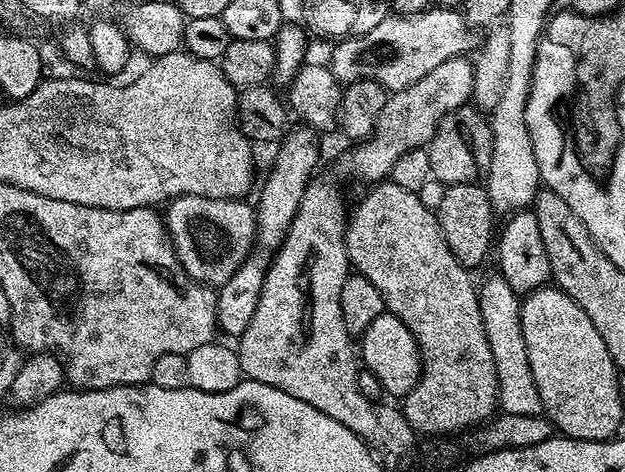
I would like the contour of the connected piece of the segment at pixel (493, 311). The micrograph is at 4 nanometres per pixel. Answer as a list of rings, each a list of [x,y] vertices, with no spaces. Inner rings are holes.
[[[498,272],[478,286],[482,324],[486,328],[486,340],[490,344],[490,356],[494,356],[494,368],[498,376],[498,406],[505,414],[539,418],[544,414],[542,396],[538,396],[538,384],[534,384],[534,372],[530,372],[530,356],[526,356],[526,336],[522,336],[520,319],[521,295]]]

